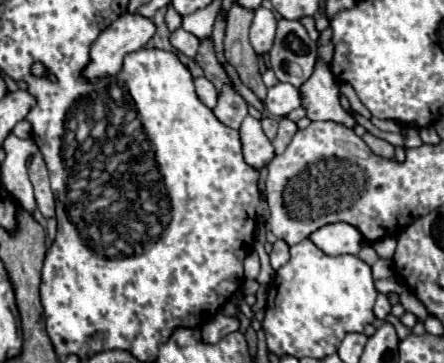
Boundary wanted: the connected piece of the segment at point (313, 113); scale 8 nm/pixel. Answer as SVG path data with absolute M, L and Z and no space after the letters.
M317 58L315 70L307 82L303 82L301 106L309 120L333 120L353 128L357 122L339 104L339 80L331 74L329 66Z

